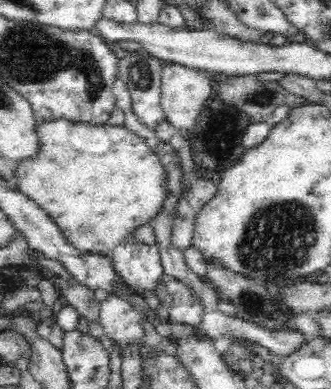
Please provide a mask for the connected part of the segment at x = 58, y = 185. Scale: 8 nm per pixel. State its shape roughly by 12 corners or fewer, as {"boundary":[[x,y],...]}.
{"boundary":[[40,123],[17,167],[80,253],[153,223],[170,171],[124,124]]}

